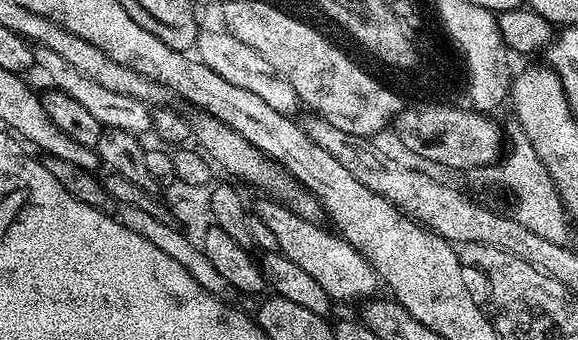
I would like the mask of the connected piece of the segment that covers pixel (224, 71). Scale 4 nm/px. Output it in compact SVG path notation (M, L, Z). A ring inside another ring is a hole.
M201 30L200 35L196 38L194 51L202 62L210 65L210 69L214 69L214 73L218 73L218 77L230 81L230 85L239 85L249 93L262 97L262 101L266 101L266 105L272 106L273 109L278 109L278 113L295 116L298 100L294 93L294 85L290 85L290 81L283 79L274 69L274 65L270 65L270 61L266 61L266 57L262 57L262 53L254 53L254 49L250 49L250 45L242 45L242 41L238 41L238 37L229 35L227 30L219 30Z

